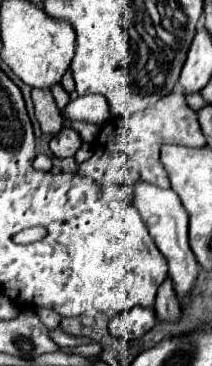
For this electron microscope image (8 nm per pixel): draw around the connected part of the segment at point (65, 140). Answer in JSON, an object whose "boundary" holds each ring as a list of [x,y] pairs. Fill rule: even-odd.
{"boundary":[[[63,127],[63,133],[59,133],[59,137],[53,137],[49,141],[49,149],[57,159],[65,159],[65,157],[73,157],[81,147],[81,143],[83,141],[77,133],[71,133],[67,127]]]}

